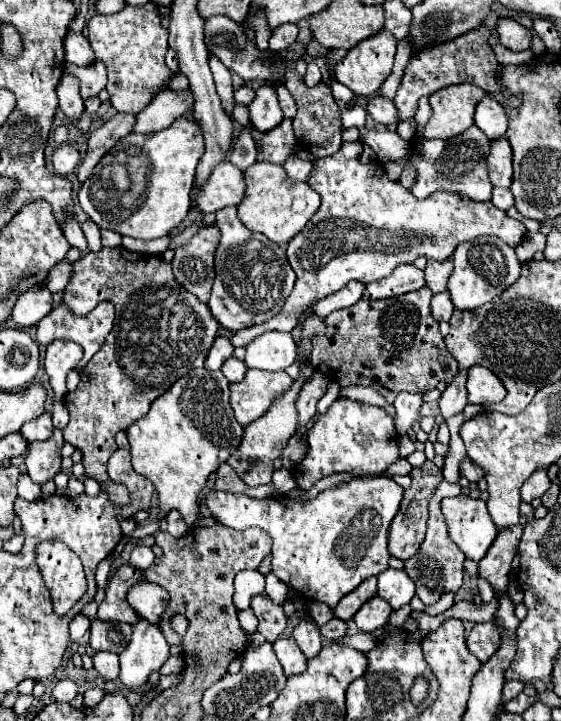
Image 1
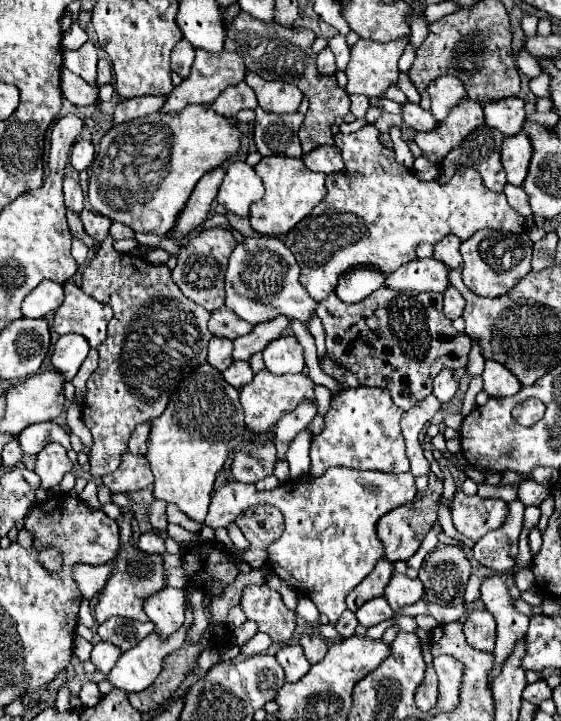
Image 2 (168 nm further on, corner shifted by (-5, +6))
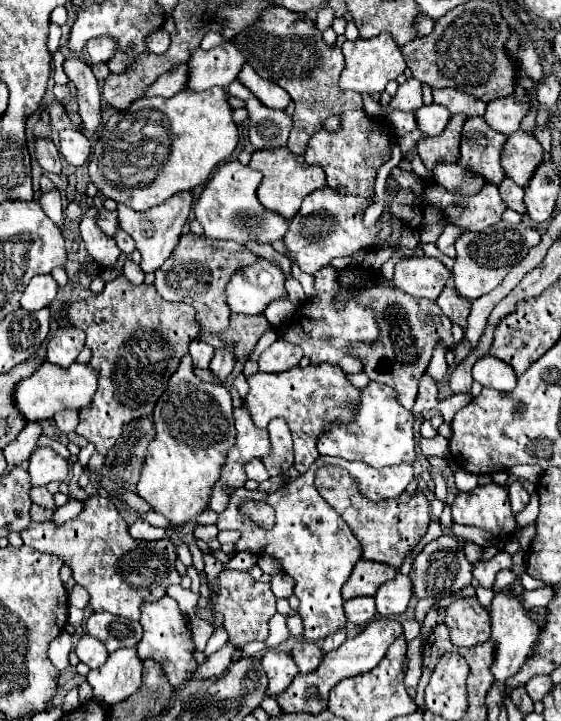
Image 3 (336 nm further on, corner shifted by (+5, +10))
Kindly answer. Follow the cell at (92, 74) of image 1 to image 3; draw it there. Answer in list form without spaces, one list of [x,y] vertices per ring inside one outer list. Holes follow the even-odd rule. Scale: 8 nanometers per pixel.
[[[110,36],[92,38],[92,40],[88,40],[86,50],[88,50],[88,56],[90,56],[92,64],[108,62],[116,54],[116,40],[112,40]]]

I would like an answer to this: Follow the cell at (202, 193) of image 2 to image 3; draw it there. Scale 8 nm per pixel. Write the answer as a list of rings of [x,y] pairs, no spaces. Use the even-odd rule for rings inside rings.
[[[180,192],[180,194],[176,194],[174,198],[166,200],[164,204],[160,204],[160,206],[148,210],[148,212],[134,212],[132,208],[124,208],[124,204],[118,204],[120,228],[134,238],[136,248],[138,248],[140,254],[142,254],[140,268],[142,268],[144,274],[156,272],[156,270],[164,264],[164,260],[172,254],[174,246],[176,246],[178,240],[180,240],[182,228],[184,228],[184,224],[186,224],[186,220],[188,220],[190,208],[192,208],[192,192]]]

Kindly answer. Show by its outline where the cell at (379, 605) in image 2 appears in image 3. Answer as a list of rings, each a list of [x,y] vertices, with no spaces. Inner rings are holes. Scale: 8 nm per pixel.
[[[352,598],[352,600],[346,600],[344,602],[344,612],[346,612],[346,618],[348,622],[360,626],[360,624],[366,624],[374,618],[376,614],[376,606],[374,606],[374,598]]]

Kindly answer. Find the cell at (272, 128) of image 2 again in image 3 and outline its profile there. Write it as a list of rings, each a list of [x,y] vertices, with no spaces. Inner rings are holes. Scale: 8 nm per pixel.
[[[234,80],[228,86],[228,94],[244,98],[246,110],[250,114],[250,142],[256,150],[286,146],[292,118],[284,110],[264,108],[264,104],[260,104],[260,100],[248,92],[244,84],[240,84],[240,80]]]

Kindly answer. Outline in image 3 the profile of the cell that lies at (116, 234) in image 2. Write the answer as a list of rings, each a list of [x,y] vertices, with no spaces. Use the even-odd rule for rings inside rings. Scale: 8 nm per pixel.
[[[118,230],[118,234],[114,236],[114,240],[116,240],[116,244],[118,244],[118,248],[120,248],[122,254],[128,254],[130,256],[134,252],[134,240],[124,230]]]

